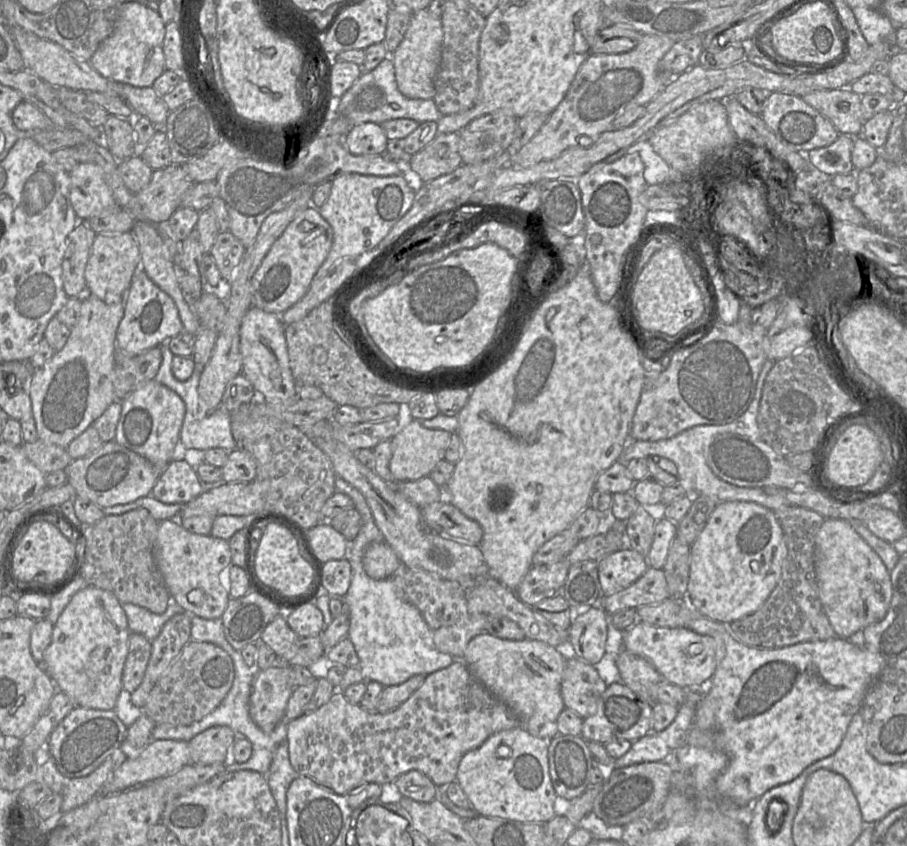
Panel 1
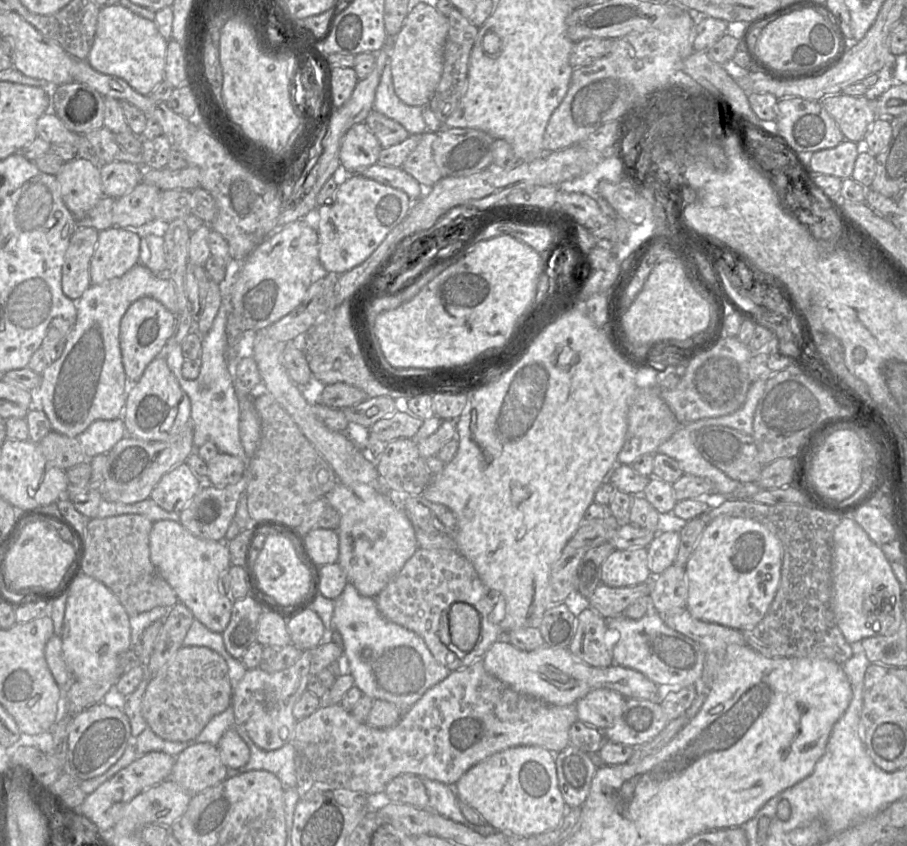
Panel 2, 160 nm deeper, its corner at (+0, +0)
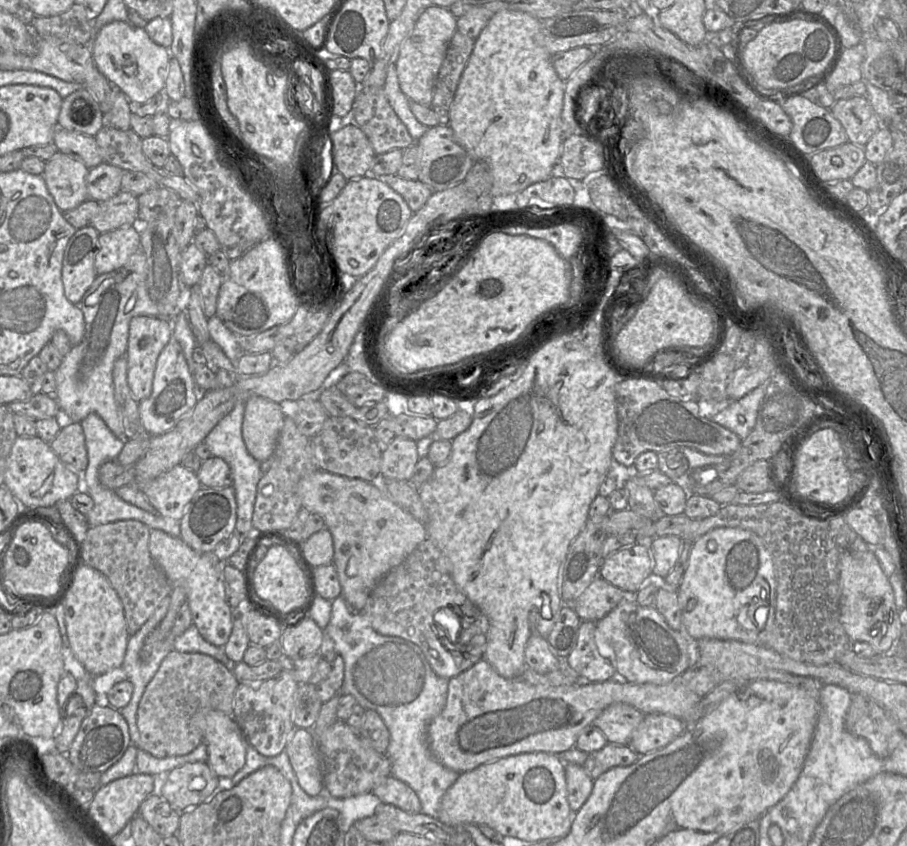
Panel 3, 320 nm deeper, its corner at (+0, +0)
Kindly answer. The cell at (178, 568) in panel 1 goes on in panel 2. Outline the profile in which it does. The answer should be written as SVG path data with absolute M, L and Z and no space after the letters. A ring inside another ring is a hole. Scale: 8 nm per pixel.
M160 520L152 526L149 546L151 562L172 587L178 601L209 630L222 634L229 624L234 602L219 588L220 576L232 565L228 545L224 541L198 538L180 522Z

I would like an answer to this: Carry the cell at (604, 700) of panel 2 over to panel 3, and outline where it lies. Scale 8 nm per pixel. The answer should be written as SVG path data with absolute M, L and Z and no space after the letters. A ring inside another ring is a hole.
M614 703L593 721L612 744L628 745L633 732L644 718L641 711L625 703Z

